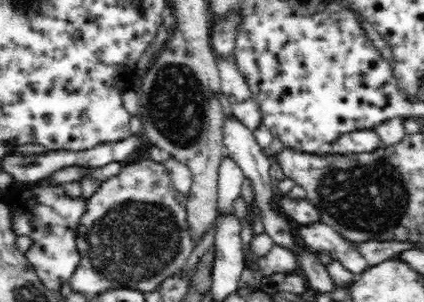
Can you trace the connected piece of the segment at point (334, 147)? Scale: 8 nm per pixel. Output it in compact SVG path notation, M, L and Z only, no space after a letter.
M355 130L340 135L334 142L331 142L326 148L331 153L339 155L349 155L349 153L371 153L379 147L384 147L381 138L375 130Z

